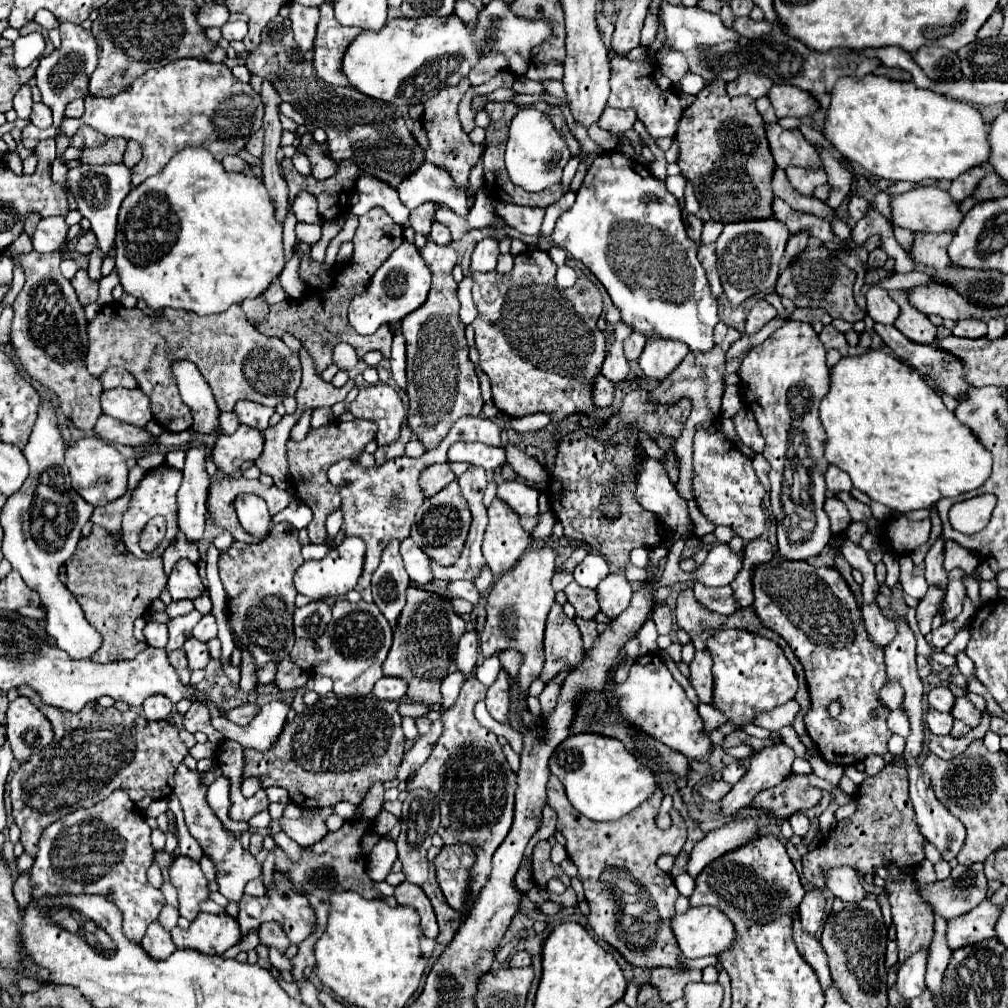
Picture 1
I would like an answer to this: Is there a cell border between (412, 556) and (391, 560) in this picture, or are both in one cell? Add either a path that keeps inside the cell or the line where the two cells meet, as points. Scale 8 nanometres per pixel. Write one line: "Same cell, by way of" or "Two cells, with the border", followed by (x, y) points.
Two cells, with the border (400, 543), (400, 553), (403, 557), (405, 570), (409, 575), (411, 586)

